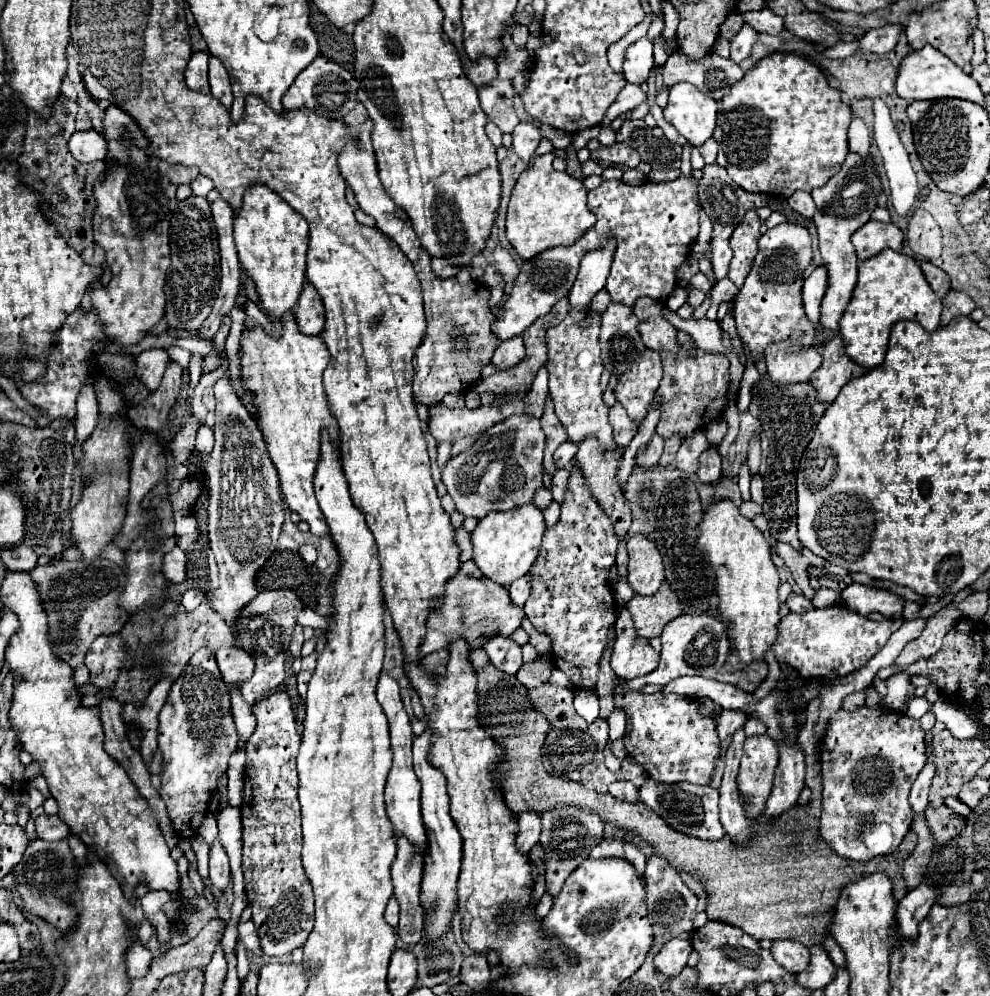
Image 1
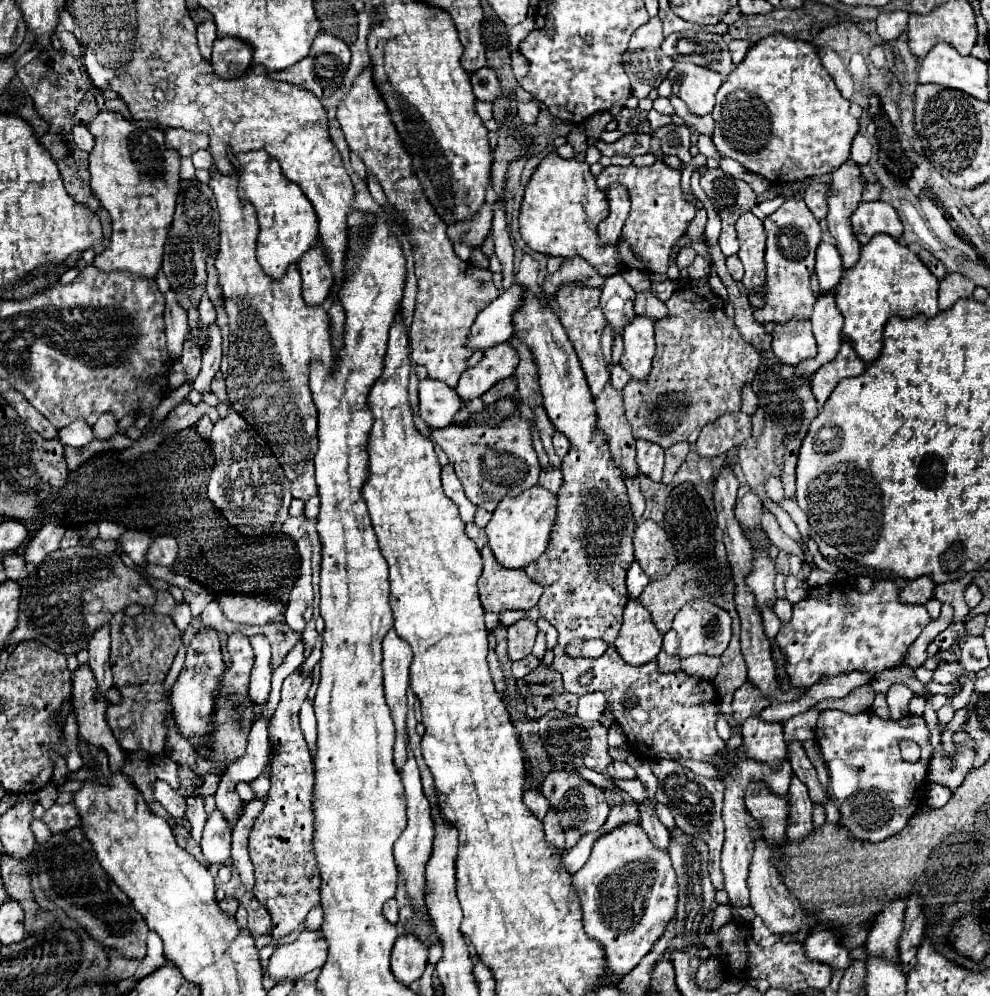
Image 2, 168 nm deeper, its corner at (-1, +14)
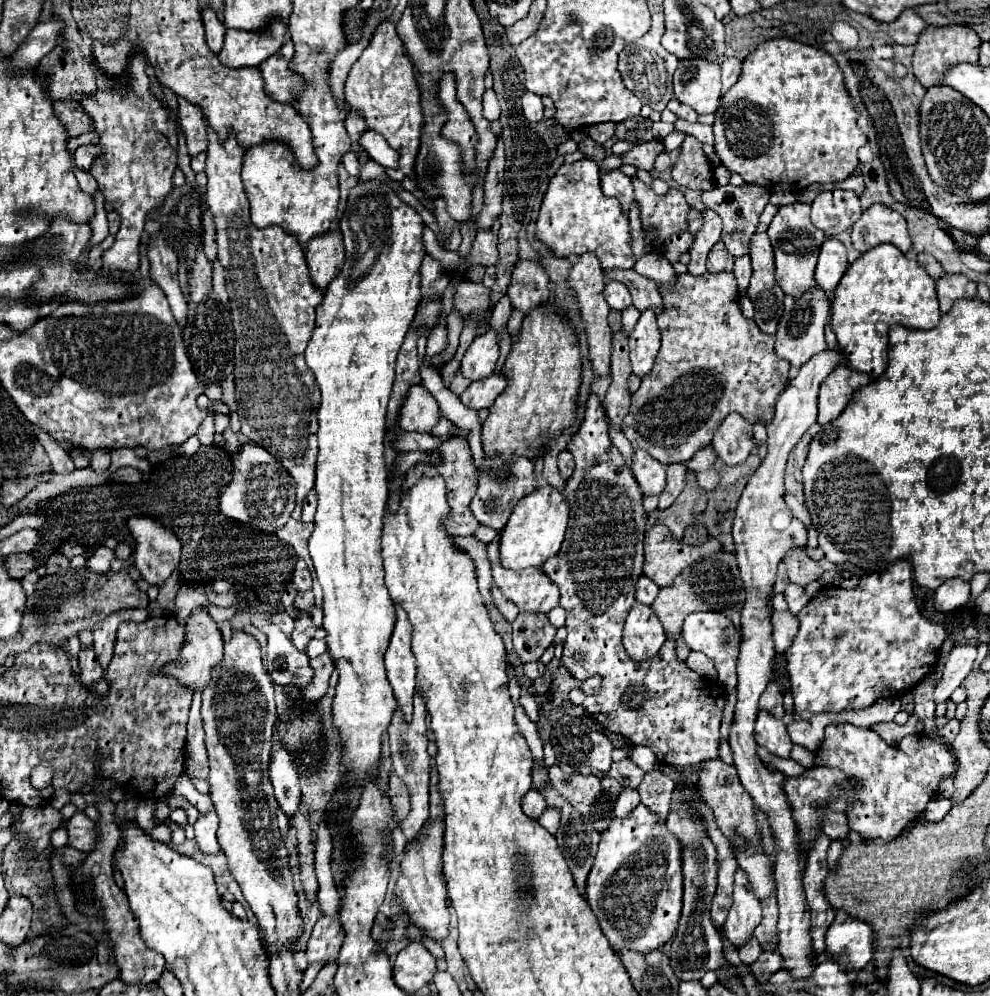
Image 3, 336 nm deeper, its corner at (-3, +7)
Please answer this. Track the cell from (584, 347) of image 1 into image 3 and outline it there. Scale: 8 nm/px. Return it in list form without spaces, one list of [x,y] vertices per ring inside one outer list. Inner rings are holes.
[[[585,253],[579,259],[579,263],[573,265],[571,275],[569,275],[569,285],[579,297],[579,309],[581,309],[583,321],[587,323],[587,341],[589,341],[589,357],[591,357],[591,363],[593,363],[593,371],[599,377],[607,375],[609,365],[611,365],[611,339],[613,339],[613,333],[611,333],[611,327],[609,327],[609,321],[607,321],[609,305],[603,297],[605,281],[603,281],[603,267],[601,267],[601,261],[597,259],[597,255]]]

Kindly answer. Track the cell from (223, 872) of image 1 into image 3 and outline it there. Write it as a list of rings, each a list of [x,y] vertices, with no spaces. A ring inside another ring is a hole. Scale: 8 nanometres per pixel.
[[[215,811],[199,813],[199,819],[193,827],[195,827],[195,839],[197,839],[203,853],[209,853],[209,855],[221,853],[219,843],[217,843],[217,835],[215,835],[217,825],[219,825],[219,819],[217,819]]]

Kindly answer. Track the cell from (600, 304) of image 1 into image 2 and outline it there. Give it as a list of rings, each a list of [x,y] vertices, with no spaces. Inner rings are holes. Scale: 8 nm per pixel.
[[[551,152],[549,156],[545,156],[539,162],[529,184],[525,186],[525,194],[523,194],[523,202],[521,202],[521,210],[519,210],[519,234],[531,250],[541,252],[541,254],[549,254],[549,256],[561,256],[561,258],[581,256],[587,262],[591,262],[591,266],[603,278],[607,278],[607,276],[611,276],[623,268],[619,264],[619,256],[615,256],[615,248],[601,248],[599,246],[597,224],[601,220],[605,220],[607,214],[609,214],[609,204],[607,204],[603,192],[597,190],[595,178],[589,170],[589,164],[577,162],[575,158],[565,160],[557,152]]]

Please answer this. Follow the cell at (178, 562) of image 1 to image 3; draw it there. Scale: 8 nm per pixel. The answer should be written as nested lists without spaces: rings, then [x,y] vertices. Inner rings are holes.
[[[133,515],[127,527],[137,543],[133,553],[135,569],[149,585],[163,587],[165,579],[179,565],[179,539],[149,515]]]

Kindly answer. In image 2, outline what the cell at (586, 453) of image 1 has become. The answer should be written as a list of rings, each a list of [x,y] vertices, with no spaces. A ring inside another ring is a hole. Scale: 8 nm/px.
[[[607,386],[597,398],[597,428],[605,434],[611,460],[623,472],[623,478],[637,478],[637,462],[635,462],[635,438],[631,436],[631,426],[623,416],[623,400],[621,390]]]

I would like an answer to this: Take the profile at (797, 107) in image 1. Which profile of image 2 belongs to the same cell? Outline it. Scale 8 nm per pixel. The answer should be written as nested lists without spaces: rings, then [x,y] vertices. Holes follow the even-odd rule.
[[[783,34],[767,36],[751,46],[745,60],[721,84],[713,108],[713,142],[719,154],[737,160],[745,170],[773,182],[797,182],[823,176],[849,160],[851,140],[859,130],[859,122],[851,116],[849,104],[851,102],[839,94],[833,78],[823,68],[813,44],[791,40]]]

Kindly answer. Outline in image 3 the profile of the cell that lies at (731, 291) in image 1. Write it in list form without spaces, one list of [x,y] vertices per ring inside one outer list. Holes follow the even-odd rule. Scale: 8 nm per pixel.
[[[749,255],[737,257],[737,259],[735,259],[733,273],[735,273],[737,283],[739,283],[739,293],[743,295],[743,291],[745,291],[747,285],[749,285],[749,279],[751,279],[751,257],[749,257]]]

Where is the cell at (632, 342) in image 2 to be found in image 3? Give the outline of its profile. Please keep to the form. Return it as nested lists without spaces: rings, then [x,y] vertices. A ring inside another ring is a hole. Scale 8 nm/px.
[[[647,309],[641,313],[635,329],[629,335],[629,349],[631,349],[631,365],[633,373],[643,377],[651,371],[655,355],[659,351],[659,327],[657,327],[657,315]]]

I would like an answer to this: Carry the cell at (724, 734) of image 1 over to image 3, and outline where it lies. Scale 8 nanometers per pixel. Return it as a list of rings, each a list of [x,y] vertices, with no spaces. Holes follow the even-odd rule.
[[[773,681],[765,689],[765,693],[761,695],[759,707],[765,709],[765,711],[769,711],[777,719],[783,719],[783,715],[785,715],[785,709],[783,709],[783,693],[779,691],[779,687]]]

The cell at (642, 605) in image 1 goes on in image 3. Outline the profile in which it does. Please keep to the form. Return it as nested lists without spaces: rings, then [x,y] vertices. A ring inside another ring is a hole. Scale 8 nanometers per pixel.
[[[721,551],[721,553],[707,555],[705,559],[689,565],[673,581],[673,585],[659,591],[659,597],[651,605],[651,609],[655,611],[659,621],[663,623],[667,637],[677,637],[681,633],[685,617],[695,611],[719,611],[719,613],[725,613],[729,619],[733,619],[735,625],[739,625],[743,601],[745,601],[745,589],[741,587],[741,577],[737,571],[735,553]]]

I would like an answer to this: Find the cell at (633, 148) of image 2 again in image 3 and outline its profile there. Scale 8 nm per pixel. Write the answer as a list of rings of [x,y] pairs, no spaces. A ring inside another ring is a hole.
[[[655,139],[655,141],[649,141],[649,143],[641,143],[641,145],[635,145],[631,151],[627,151],[623,155],[623,163],[635,165],[635,167],[645,169],[645,171],[651,171],[657,155],[663,153],[663,151],[665,151],[663,141]]]

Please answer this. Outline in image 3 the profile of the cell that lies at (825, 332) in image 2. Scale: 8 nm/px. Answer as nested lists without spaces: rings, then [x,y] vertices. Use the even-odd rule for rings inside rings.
[[[827,349],[821,355],[815,355],[805,367],[799,369],[799,377],[791,381],[791,385],[781,393],[777,407],[775,407],[775,419],[767,425],[769,443],[767,443],[767,457],[763,459],[761,467],[751,475],[733,521],[733,539],[735,539],[735,555],[737,565],[741,571],[741,581],[747,591],[747,599],[741,611],[741,653],[737,659],[737,705],[735,705],[735,721],[729,731],[729,743],[733,749],[733,767],[737,769],[737,775],[745,787],[745,791],[751,795],[753,803],[761,807],[769,815],[769,823],[773,827],[773,835],[777,839],[777,865],[775,865],[775,883],[777,883],[777,903],[779,903],[779,929],[777,929],[777,943],[779,943],[779,955],[783,959],[781,969],[787,969],[793,979],[809,979],[813,973],[817,961],[817,953],[811,945],[811,917],[809,907],[805,903],[805,891],[803,891],[803,869],[801,869],[801,855],[797,849],[797,827],[791,819],[789,803],[785,799],[785,793],[781,791],[783,773],[765,769],[763,761],[757,755],[757,741],[753,737],[755,733],[755,721],[759,713],[759,697],[765,691],[767,683],[771,681],[773,667],[771,661],[775,657],[775,645],[773,645],[773,625],[769,609],[769,599],[773,595],[775,579],[777,579],[777,565],[781,563],[783,555],[793,547],[805,547],[807,545],[807,529],[805,525],[789,511],[789,507],[783,501],[783,473],[787,467],[787,457],[791,449],[797,445],[797,441],[803,437],[803,433],[817,421],[817,393],[825,377],[839,365],[841,353]]]

